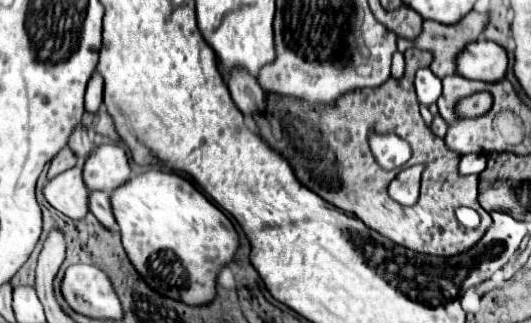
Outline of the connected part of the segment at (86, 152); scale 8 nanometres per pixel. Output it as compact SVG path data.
M77 125L75 133L71 135L69 147L71 147L71 151L77 155L79 165L83 165L85 159L87 159L87 157L91 155L91 151L95 149L95 145L91 143L91 139L89 139L89 135L87 135L87 129L83 129L81 125Z

